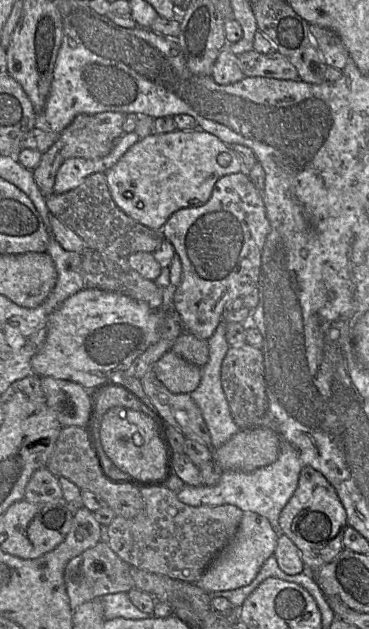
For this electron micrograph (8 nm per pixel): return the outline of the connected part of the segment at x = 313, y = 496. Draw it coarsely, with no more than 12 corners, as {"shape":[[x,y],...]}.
{"shape":[[310,466],[279,516],[306,569],[344,549],[336,490]]}

